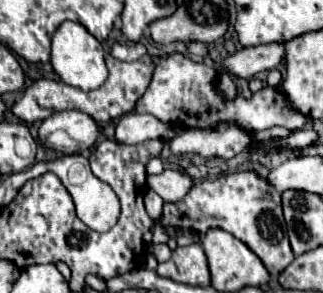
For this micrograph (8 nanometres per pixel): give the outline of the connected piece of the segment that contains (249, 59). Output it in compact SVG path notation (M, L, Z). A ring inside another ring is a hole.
M273 43L273 45L255 45L239 49L233 55L227 55L221 67L227 75L249 81L263 71L275 69L281 61L283 61L283 45Z

